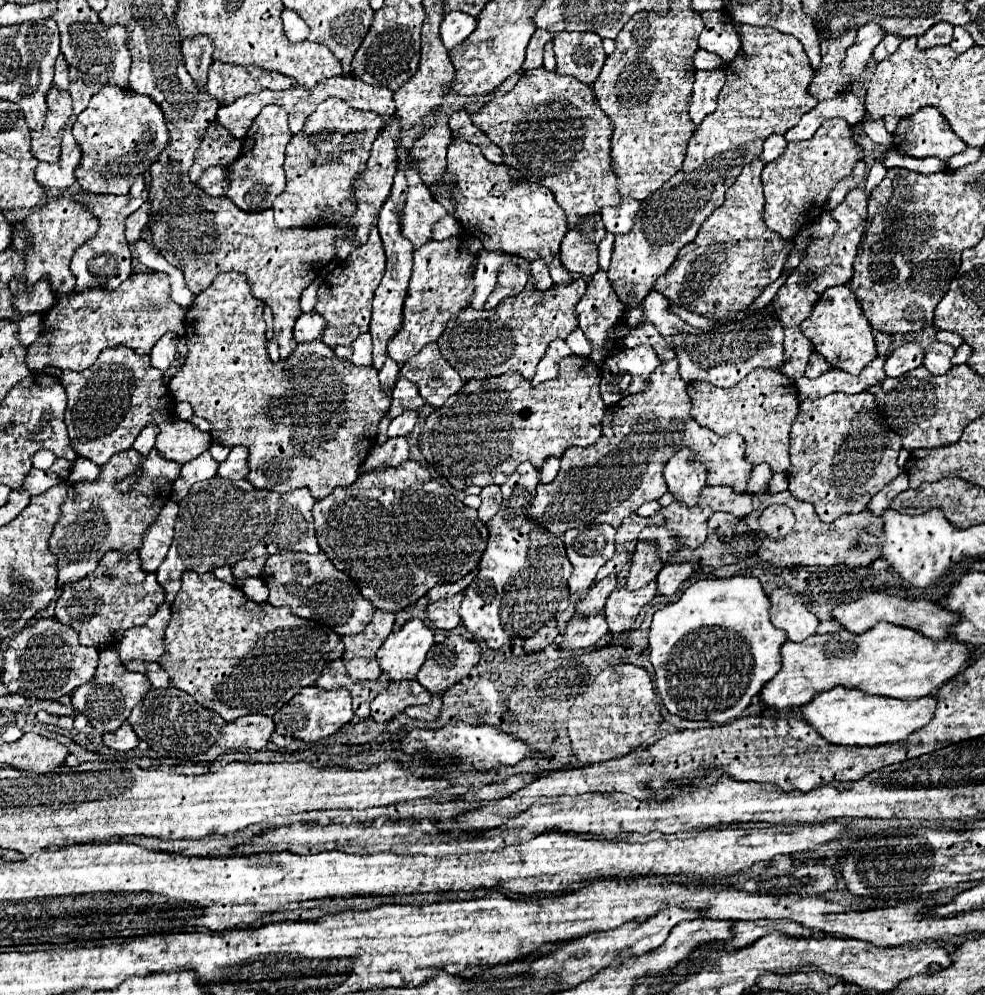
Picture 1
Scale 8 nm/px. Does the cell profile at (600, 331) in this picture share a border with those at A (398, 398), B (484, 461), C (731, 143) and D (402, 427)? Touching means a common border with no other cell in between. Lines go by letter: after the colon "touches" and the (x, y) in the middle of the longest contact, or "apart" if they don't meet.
A: apart
B: touches (593, 360)
C: touches (615, 290)
D: apart

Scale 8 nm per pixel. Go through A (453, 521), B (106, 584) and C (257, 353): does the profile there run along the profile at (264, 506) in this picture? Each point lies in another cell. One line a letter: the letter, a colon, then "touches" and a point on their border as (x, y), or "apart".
A: touches (314, 527)
B: touches (160, 586)
C: touches (283, 492)

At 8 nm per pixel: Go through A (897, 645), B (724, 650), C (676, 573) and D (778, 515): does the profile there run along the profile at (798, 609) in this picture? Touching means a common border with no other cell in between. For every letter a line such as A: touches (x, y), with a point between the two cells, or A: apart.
A: touches (801, 640)
B: touches (772, 622)
C: apart
D: apart

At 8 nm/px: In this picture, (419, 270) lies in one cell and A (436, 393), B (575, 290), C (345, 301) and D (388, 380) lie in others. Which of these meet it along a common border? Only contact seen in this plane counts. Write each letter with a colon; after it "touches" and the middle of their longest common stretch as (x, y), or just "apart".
A: touches (418, 351)
B: touches (450, 321)
C: apart
D: touches (394, 360)

